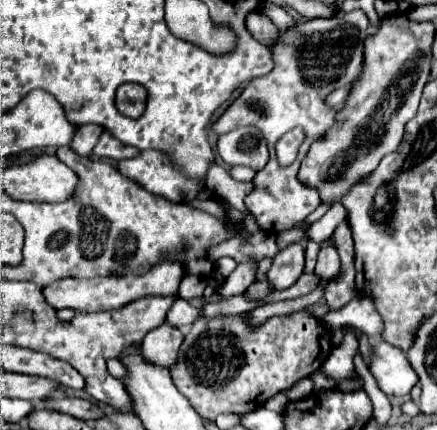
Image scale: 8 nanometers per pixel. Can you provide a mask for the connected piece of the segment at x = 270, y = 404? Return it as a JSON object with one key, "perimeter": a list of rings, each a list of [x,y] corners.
{"perimeter":[[[281,391],[274,395],[274,397],[271,397],[264,406],[269,410],[283,411],[289,402],[290,399],[286,396],[285,391]]]}

